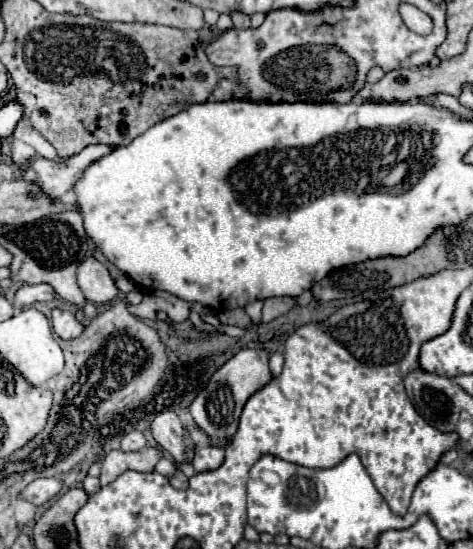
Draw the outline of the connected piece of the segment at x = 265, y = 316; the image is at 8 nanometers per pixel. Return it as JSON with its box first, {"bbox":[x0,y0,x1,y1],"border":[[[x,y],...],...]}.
{"bbox":[262,298,294,322],"border":[[[268,298],[264,300],[264,308],[262,308],[262,322],[270,322],[282,314],[286,314],[290,308],[294,308],[294,300],[292,298]]]}

